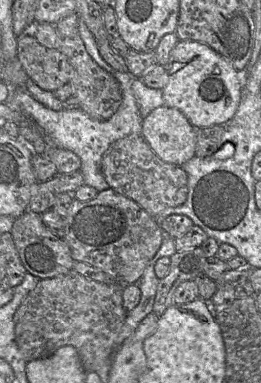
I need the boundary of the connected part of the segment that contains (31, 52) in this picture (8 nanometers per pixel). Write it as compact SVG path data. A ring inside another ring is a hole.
M20 35L17 58L27 75L42 89L54 92L71 79L67 57L56 48L41 45L34 36Z

